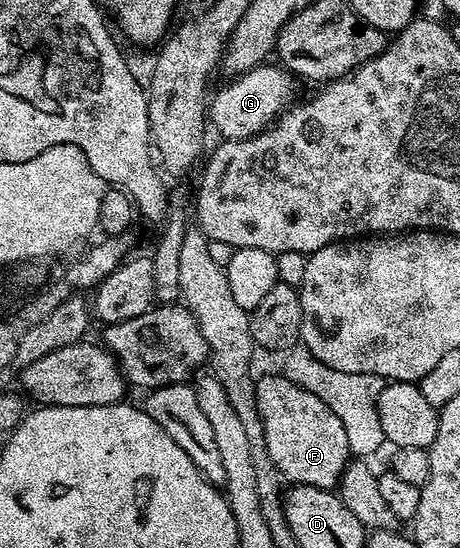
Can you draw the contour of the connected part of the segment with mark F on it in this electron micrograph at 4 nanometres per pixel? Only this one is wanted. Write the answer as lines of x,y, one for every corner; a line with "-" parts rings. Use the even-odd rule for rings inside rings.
270,375
255,382
257,407
265,427
265,447
269,459
277,467
280,478
291,485
308,485
318,489
334,490
343,480
347,462
352,460
349,439
345,436
345,426
341,420
312,391
291,382
284,375

